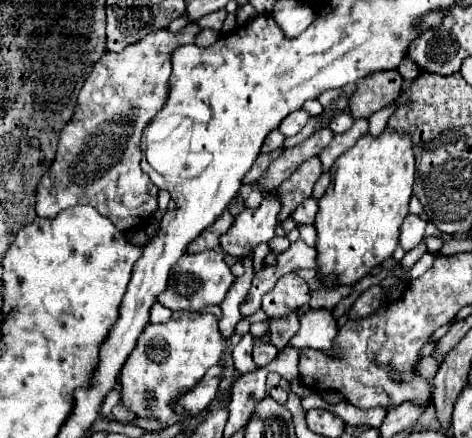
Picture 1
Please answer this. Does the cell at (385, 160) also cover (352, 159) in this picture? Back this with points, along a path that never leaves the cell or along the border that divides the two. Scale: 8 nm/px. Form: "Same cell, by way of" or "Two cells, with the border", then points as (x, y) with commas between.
Same cell, by way of (385, 162)

